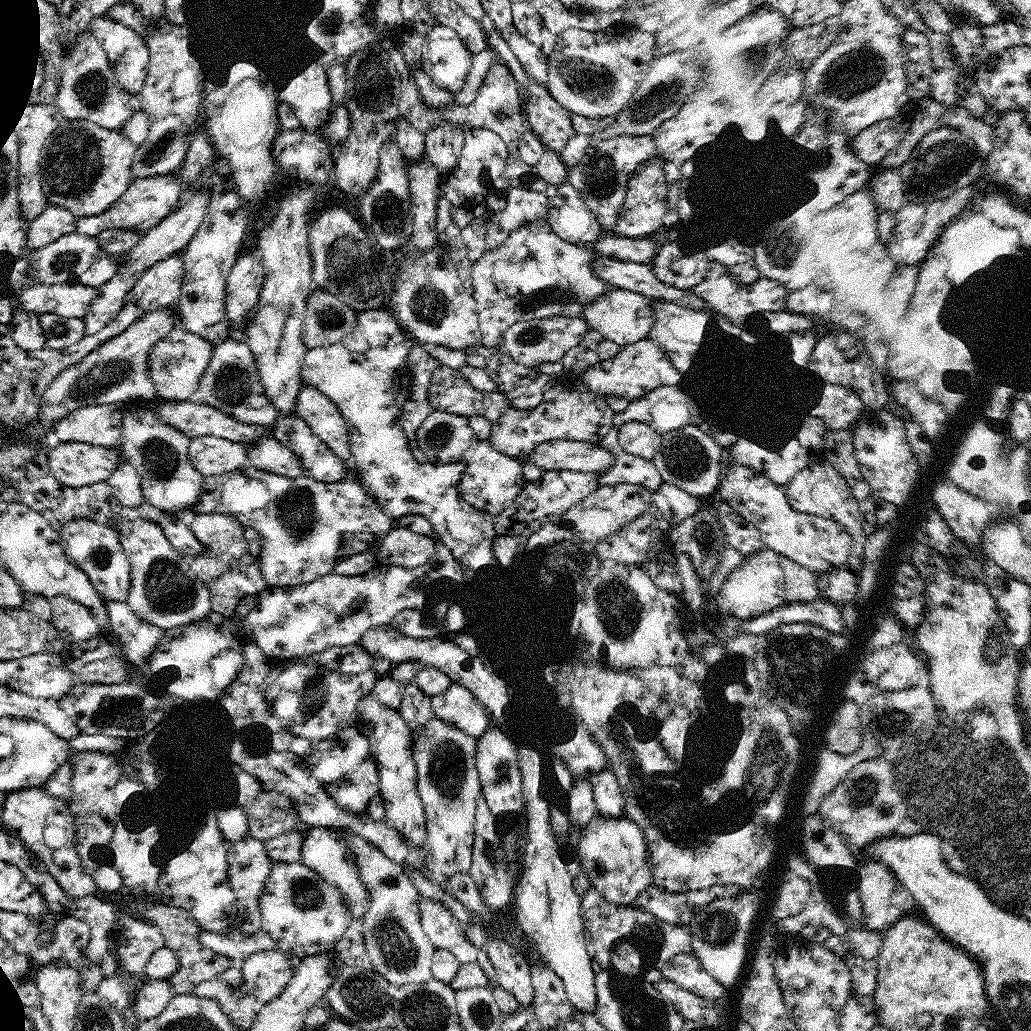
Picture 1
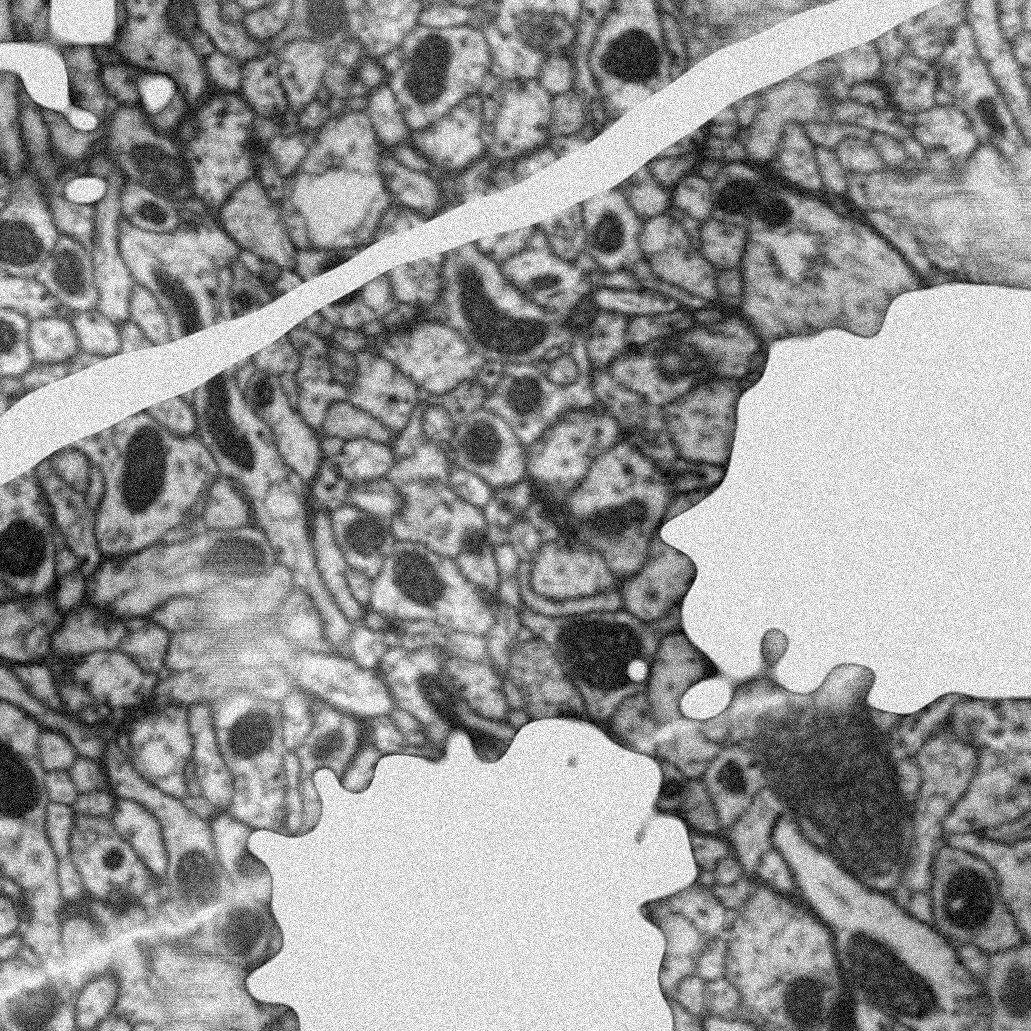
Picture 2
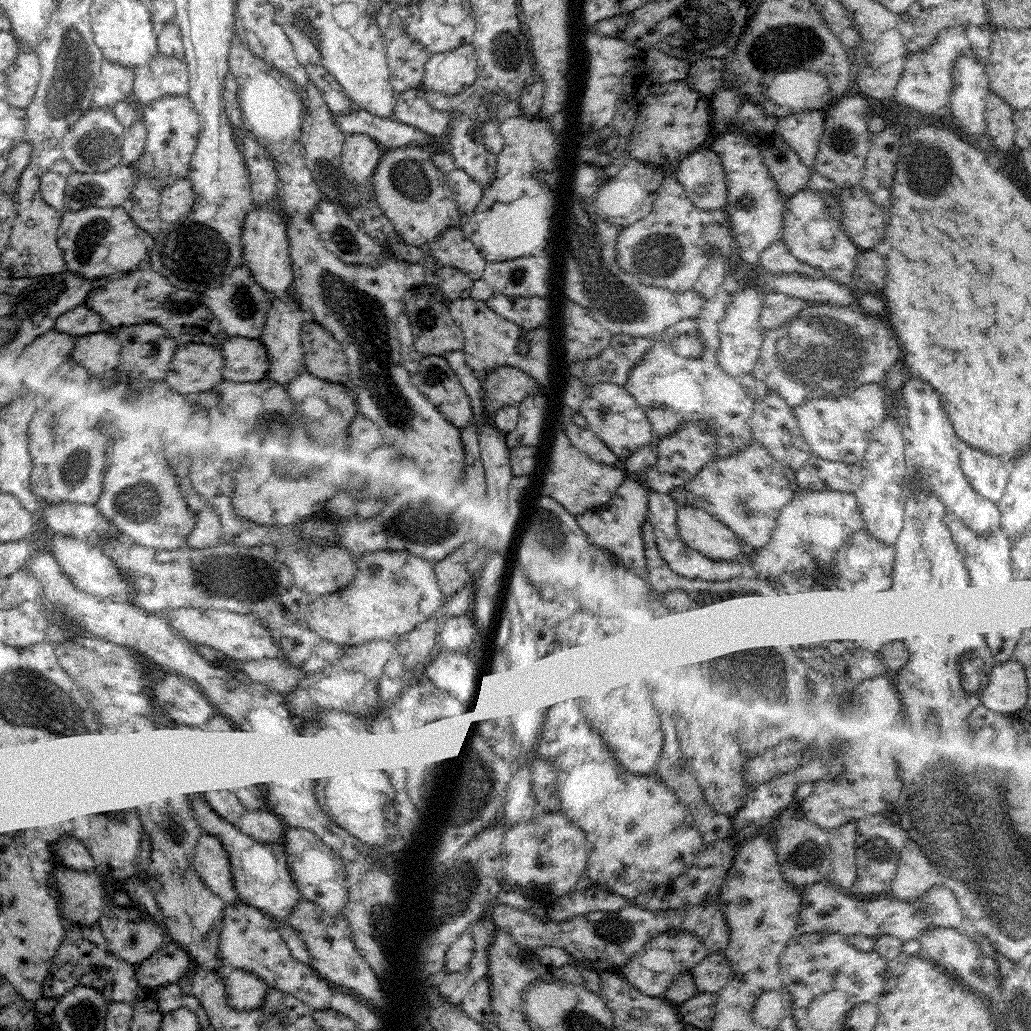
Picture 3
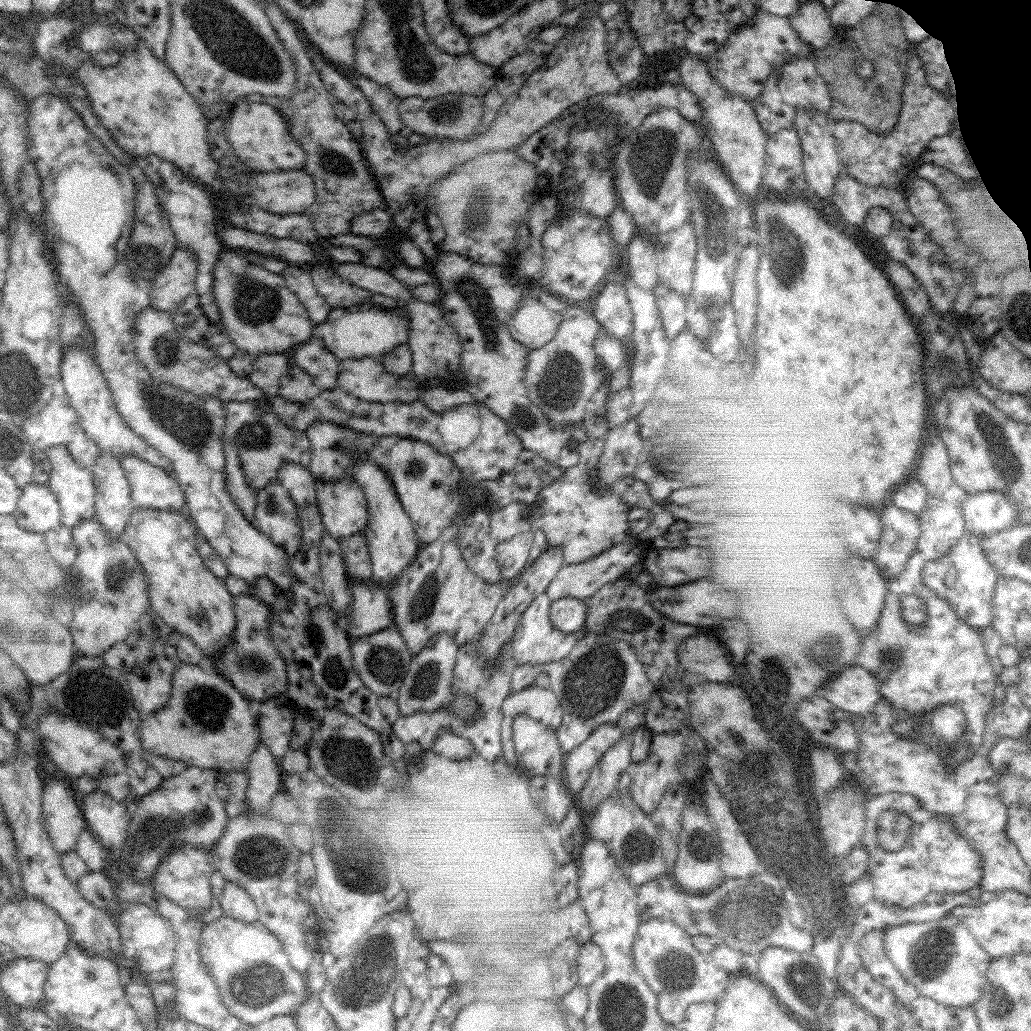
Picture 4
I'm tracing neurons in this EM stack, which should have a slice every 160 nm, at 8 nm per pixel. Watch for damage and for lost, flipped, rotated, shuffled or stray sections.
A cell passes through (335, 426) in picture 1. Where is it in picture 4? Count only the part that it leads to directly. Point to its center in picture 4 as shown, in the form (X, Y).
(154, 490)

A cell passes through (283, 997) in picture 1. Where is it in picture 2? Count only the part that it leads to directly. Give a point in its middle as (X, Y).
(97, 999)

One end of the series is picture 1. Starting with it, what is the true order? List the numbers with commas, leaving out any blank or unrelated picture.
1, 2, 3, 4

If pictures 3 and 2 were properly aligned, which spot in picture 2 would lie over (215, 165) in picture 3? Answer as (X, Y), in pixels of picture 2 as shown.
(19, 156)

